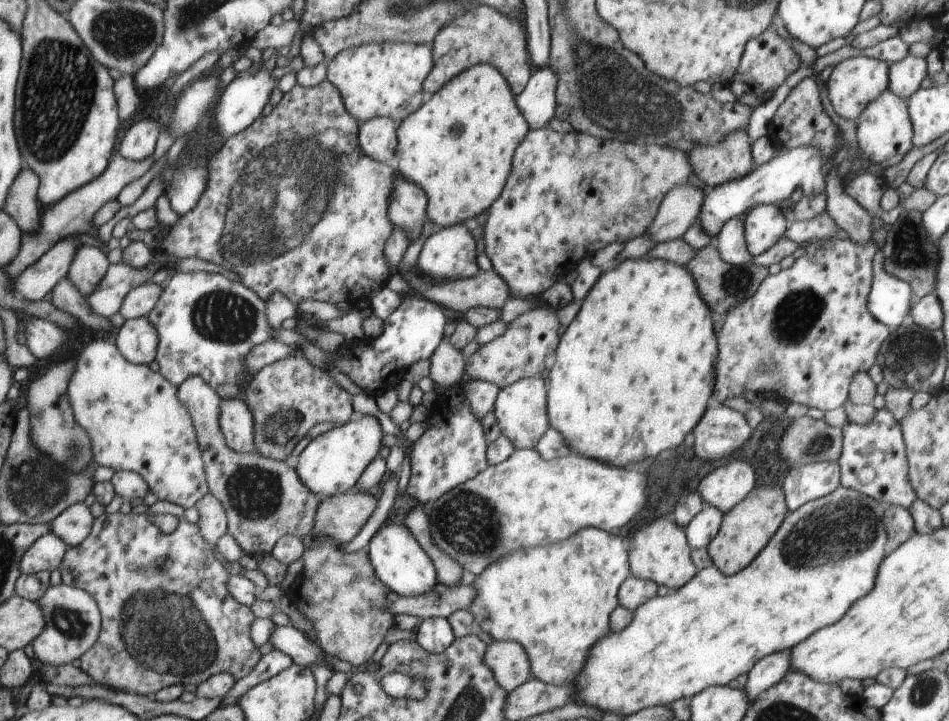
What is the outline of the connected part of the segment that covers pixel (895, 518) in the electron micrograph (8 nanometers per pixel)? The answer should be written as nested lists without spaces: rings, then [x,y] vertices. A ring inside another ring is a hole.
[[[897,505],[888,506],[883,522],[887,533],[886,549],[889,551],[899,548],[900,544],[908,541],[915,532],[909,510]]]

